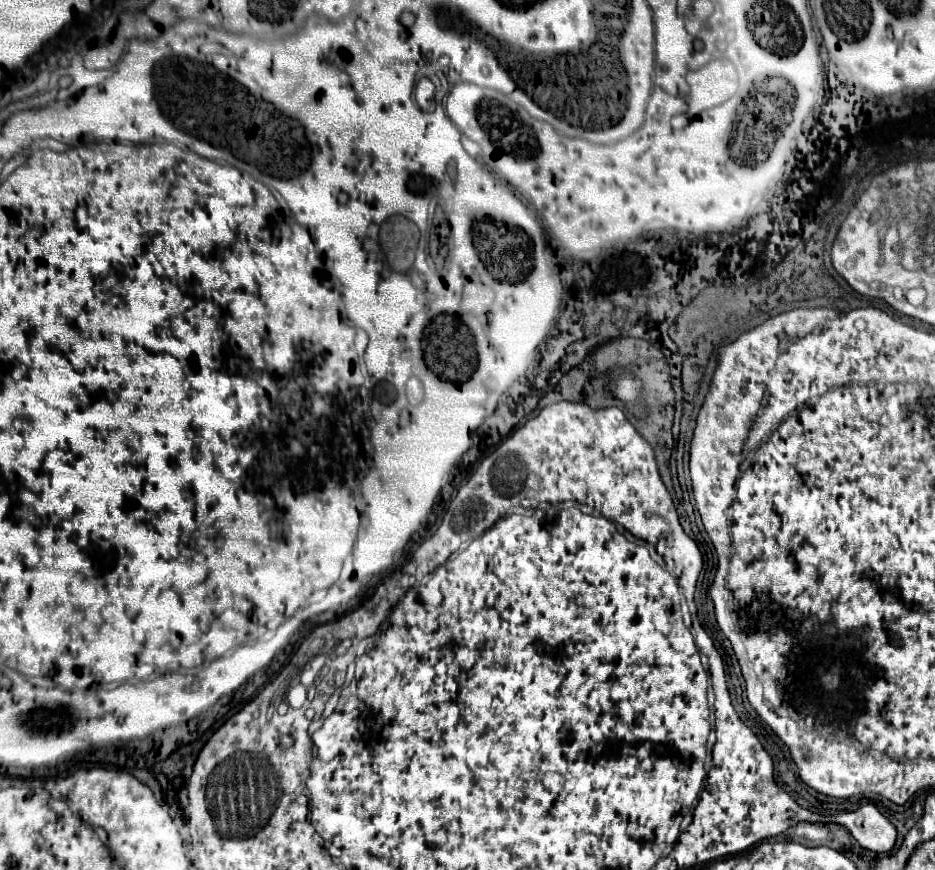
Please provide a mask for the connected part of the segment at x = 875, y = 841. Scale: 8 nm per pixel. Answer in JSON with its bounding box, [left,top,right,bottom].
[833,804,897,852]

